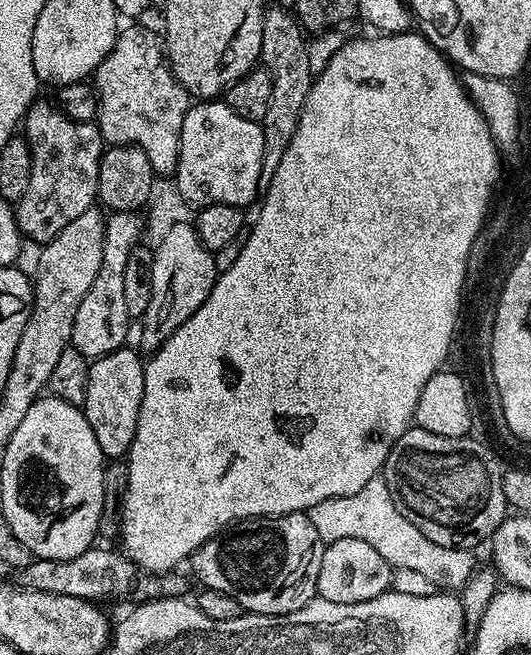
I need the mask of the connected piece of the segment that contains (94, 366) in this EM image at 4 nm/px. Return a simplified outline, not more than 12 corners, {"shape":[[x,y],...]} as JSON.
{"shape":[[131,346],[89,363],[82,411],[116,462],[136,440],[144,366]]}

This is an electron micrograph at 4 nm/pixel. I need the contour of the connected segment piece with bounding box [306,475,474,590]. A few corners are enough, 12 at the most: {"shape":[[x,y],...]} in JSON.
{"shape":[[383,475],[306,514],[325,545],[370,542],[433,589],[472,577],[467,548],[430,542]]}

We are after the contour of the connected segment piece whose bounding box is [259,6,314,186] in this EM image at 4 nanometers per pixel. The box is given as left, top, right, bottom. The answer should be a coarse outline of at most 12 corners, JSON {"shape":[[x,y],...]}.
{"shape":[[265,11],[259,63],[270,74],[260,182],[270,182],[312,89],[305,29]]}

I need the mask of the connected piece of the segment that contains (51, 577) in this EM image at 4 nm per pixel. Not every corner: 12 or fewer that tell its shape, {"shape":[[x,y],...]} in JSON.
{"shape":[[123,551],[19,569],[25,588],[100,600],[185,595],[175,571],[149,574]]}

